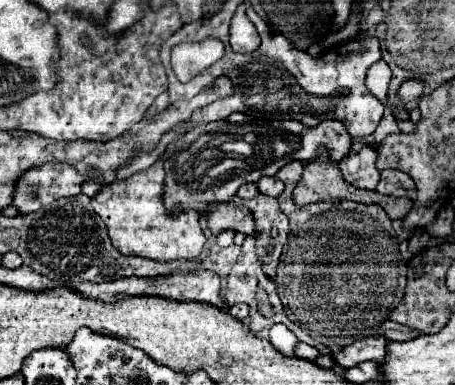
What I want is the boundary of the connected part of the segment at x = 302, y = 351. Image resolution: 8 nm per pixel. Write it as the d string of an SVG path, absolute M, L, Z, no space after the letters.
M298 344L298 346L296 346L296 356L298 356L298 358L304 358L304 360L314 362L314 360L320 356L320 352L318 352L314 346L308 346L308 344Z

